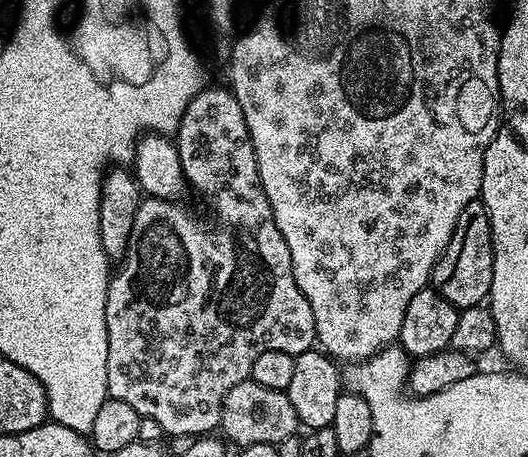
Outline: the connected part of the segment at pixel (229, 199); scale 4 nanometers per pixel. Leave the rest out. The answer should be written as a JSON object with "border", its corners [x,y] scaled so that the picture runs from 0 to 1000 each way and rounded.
{"border":[[[386,193],[379,197],[375,210],[358,228],[358,236],[350,236],[347,247],[347,269],[339,276],[335,287],[335,317],[339,324],[339,348],[343,350],[343,368],[347,383],[352,385],[360,414],[369,416],[400,416],[400,460],[407,466],[407,495],[398,495],[392,486],[383,486],[369,468],[360,468],[350,453],[345,451],[345,440],[326,438],[320,433],[297,433],[292,429],[278,429],[269,435],[259,455],[259,473],[252,481],[252,508],[244,525],[244,543],[241,558],[223,575],[225,593],[218,602],[208,602],[203,621],[203,654],[199,656],[199,718],[203,720],[203,742],[206,744],[206,779],[203,781],[203,860],[208,869],[222,875],[237,875],[237,884],[244,884],[252,893],[259,893],[265,915],[280,915],[282,919],[297,919],[297,928],[305,928],[311,952],[324,954],[333,950],[339,958],[360,961],[364,954],[392,954],[402,947],[400,939],[409,939],[419,919],[419,902],[422,899],[422,877],[426,867],[434,867],[434,849],[441,849],[449,840],[470,834],[475,825],[475,807],[479,805],[479,788],[487,788],[487,779],[494,779],[494,770],[547,770],[561,777],[580,766],[591,764],[598,755],[600,742],[597,735],[597,702],[593,700],[593,674],[585,665],[585,656],[570,639],[570,630],[563,630],[563,613],[555,604],[555,578],[551,575],[551,554],[540,534],[540,525],[532,516],[532,508],[525,499],[525,490],[517,481],[517,455],[509,446],[509,438],[502,429],[502,411],[498,396],[491,383],[487,368],[487,350],[483,348],[483,326],[475,313],[472,298],[472,280],[464,271],[464,245],[456,245],[456,228],[449,228],[445,208],[438,204],[436,195],[422,193],[422,197],[398,197]]]}

